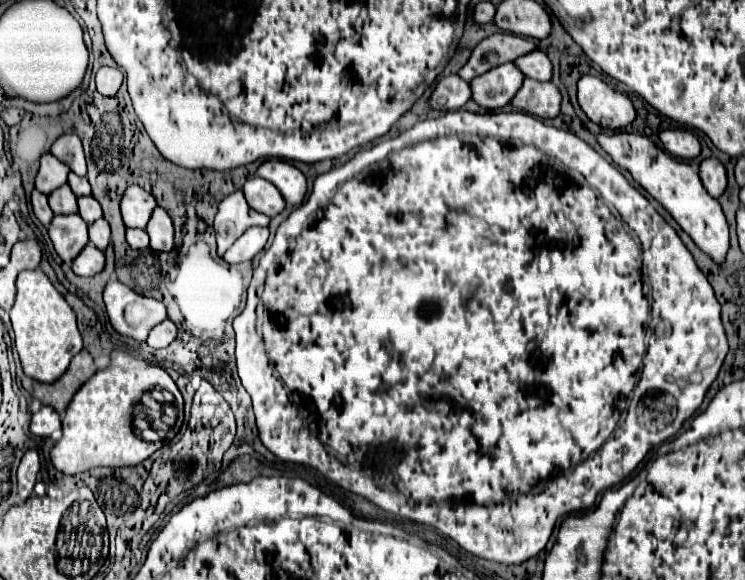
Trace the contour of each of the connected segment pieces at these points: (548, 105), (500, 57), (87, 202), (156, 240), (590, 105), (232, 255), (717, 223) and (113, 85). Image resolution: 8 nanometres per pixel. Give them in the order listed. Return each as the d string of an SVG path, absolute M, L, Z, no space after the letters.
M531 78L523 80L523 86L511 100L511 106L515 110L523 110L539 118L557 116L559 104L561 104L561 94L553 82L539 82Z
M497 32L493 36L487 36L485 40L481 40L473 52L469 62L459 70L459 76L465 82L471 82L475 76L485 74L487 70L501 66L505 62L513 62L515 58L535 50L535 42L509 34L509 32Z
M81 196L77 202L79 202L79 216L87 224L91 224L91 222L95 222L95 220L99 220L103 216L101 206L99 206L99 202L93 196Z
M155 208L149 224L147 224L147 234L151 238L151 248L153 250L171 250L173 248L173 222L171 216L163 208Z
M581 76L577 82L577 100L581 110L603 128L623 128L633 122L635 108L629 96L615 92L595 76Z
M253 226L249 228L227 252L225 252L225 262L227 264L239 264L239 262L249 262L253 260L267 244L269 230Z
M599 132L597 142L617 166L629 170L633 180L641 184L675 218L675 222L693 238L693 242L705 254L709 254L715 262L723 260L729 248L729 226L719 202L709 196L709 192L705 192L701 178L691 168L691 164L665 154L647 136L633 132Z
M101 66L95 74L95 82L97 82L97 90L105 96L113 96L117 94L121 82L123 82L123 72L115 66Z

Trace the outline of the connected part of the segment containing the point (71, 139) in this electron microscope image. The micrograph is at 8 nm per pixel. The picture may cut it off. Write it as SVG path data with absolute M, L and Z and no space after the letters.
M65 134L65 136L57 138L55 144L51 146L51 154L55 158L59 158L63 164L67 164L77 176L87 174L83 146L81 146L81 138L77 134Z

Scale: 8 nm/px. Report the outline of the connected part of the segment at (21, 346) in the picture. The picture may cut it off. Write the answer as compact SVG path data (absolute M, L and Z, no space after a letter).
M39 268L21 272L17 276L16 288L11 322L23 372L39 382L55 382L67 370L71 358L83 348L75 314Z

